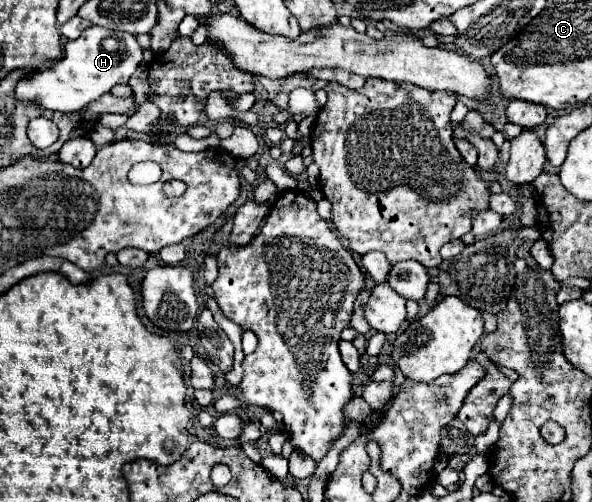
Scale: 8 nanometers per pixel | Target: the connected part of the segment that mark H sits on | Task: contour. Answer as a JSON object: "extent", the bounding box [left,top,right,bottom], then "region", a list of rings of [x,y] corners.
{"extent":[17,26,143,112],"region":[[[89,26],[77,40],[69,40],[63,50],[63,58],[51,70],[35,72],[17,84],[17,98],[41,104],[47,110],[79,112],[115,84],[127,84],[143,60],[143,48],[133,34],[103,26]]]}

